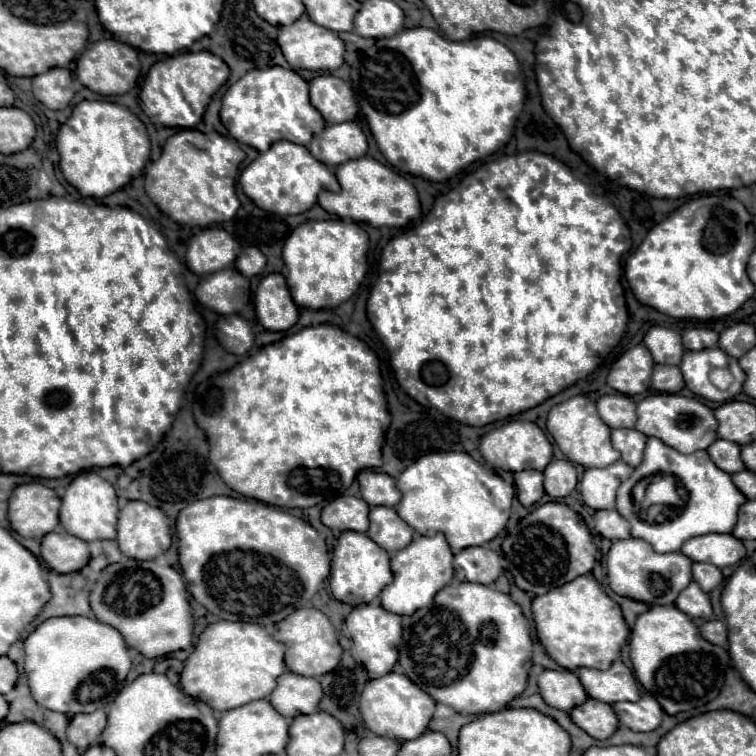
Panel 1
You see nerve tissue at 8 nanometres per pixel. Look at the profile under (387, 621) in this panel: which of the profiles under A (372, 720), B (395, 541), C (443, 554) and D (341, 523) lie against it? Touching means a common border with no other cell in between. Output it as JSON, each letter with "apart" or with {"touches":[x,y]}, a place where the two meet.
{"A":{"touches":[383,675]},"B":"apart","C":{"touches":[390,611]},"D":"apart"}

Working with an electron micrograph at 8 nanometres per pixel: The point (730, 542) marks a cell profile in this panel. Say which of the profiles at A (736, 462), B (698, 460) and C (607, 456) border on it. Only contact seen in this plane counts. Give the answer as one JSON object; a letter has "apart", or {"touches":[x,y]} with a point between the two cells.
{"A":"apart","B":{"touches":[703,534]},"C":"apart"}

